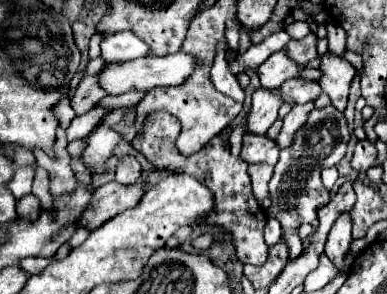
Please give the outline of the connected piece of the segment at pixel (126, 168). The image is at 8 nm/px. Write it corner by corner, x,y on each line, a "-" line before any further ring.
126,155
126,157
120,157
120,163
118,163
118,169
116,169
116,181
122,183
122,185
132,185
136,183
140,177
140,163
134,155

